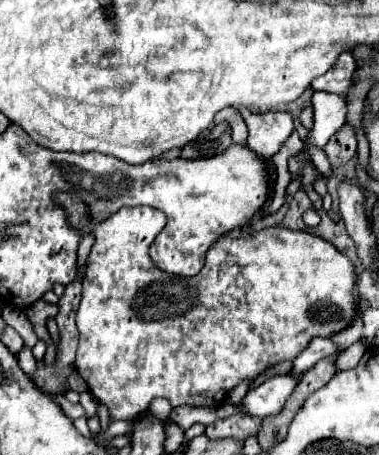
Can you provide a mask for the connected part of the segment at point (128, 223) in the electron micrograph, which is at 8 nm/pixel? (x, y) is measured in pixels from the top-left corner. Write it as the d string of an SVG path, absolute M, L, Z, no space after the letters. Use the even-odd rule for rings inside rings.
M57 194L57 200L63 204L63 208L67 208L69 212L69 222L78 230L81 230L81 237L85 234L93 234L95 236L95 244L91 248L91 254L87 258L87 274L83 280L83 298L81 298L81 306L77 312L77 330L79 330L79 346L77 346L77 358L75 358L75 368L79 372L79 376L87 382L89 392L107 406L111 420L137 420L143 412L149 410L149 404L155 398L167 398L169 404L173 408L179 406L199 406L199 408L211 408L217 402L225 400L227 394L241 382L245 380L255 380L259 374L263 374L267 368L285 362L285 360L293 360L311 338L315 336L325 336L329 338L331 334L339 332L345 328L345 324L351 322L357 304L361 302L359 292L355 290L355 272L353 272L353 264L349 262L347 256L343 256L331 242L313 236L309 232L295 232L283 226L271 226L271 228L263 228L259 232L251 232L247 228L239 228L233 230L229 234L225 234L223 238L217 238L211 248L207 250L207 260L205 266L201 268L201 272L195 278L185 278L185 276L175 276L169 272L159 270L151 256L149 256L149 248L155 240L155 236L161 232L161 228L165 226L165 214L159 210L153 210L149 206L135 206L135 208L121 208L117 214L113 214L111 218L99 222L99 224L91 224L86 206L83 207L75 198L71 198L69 194Z

